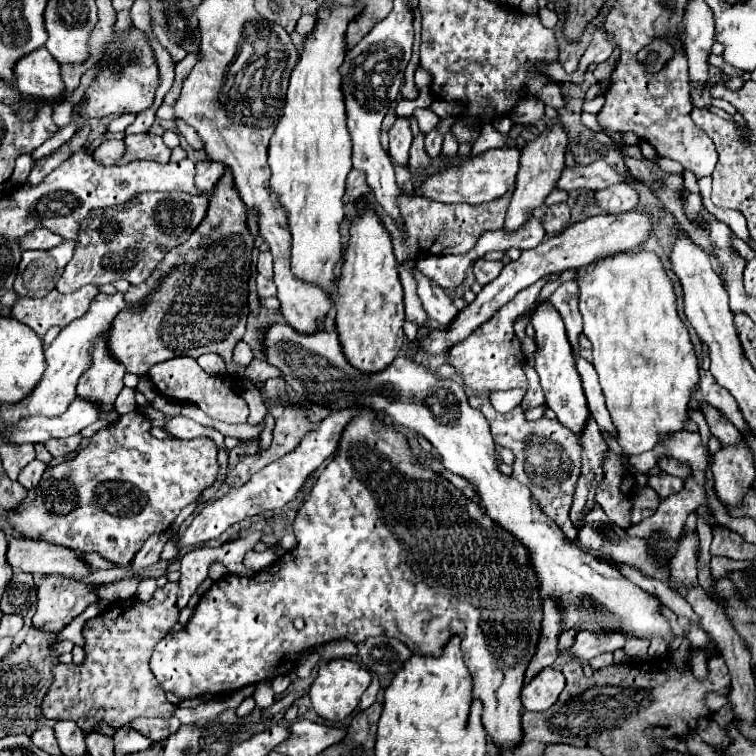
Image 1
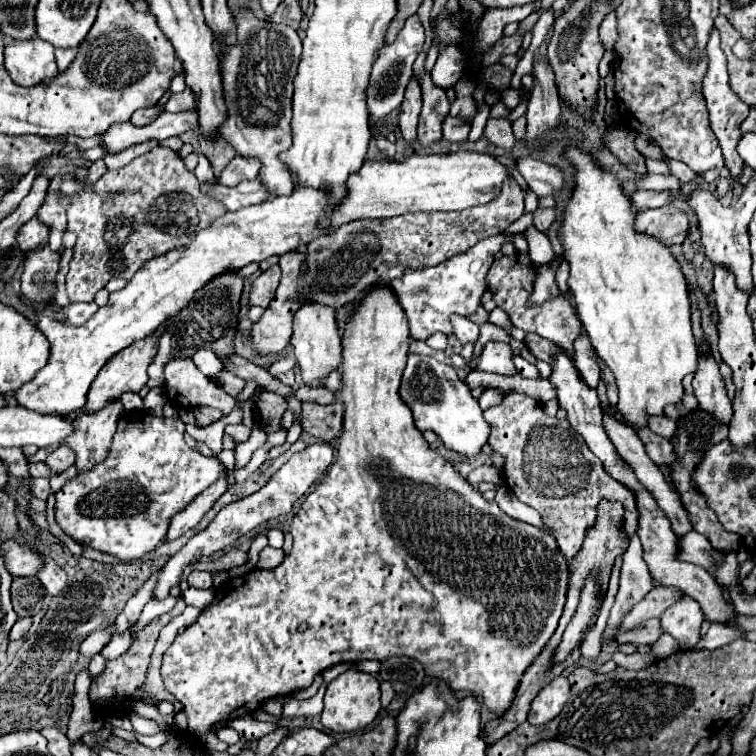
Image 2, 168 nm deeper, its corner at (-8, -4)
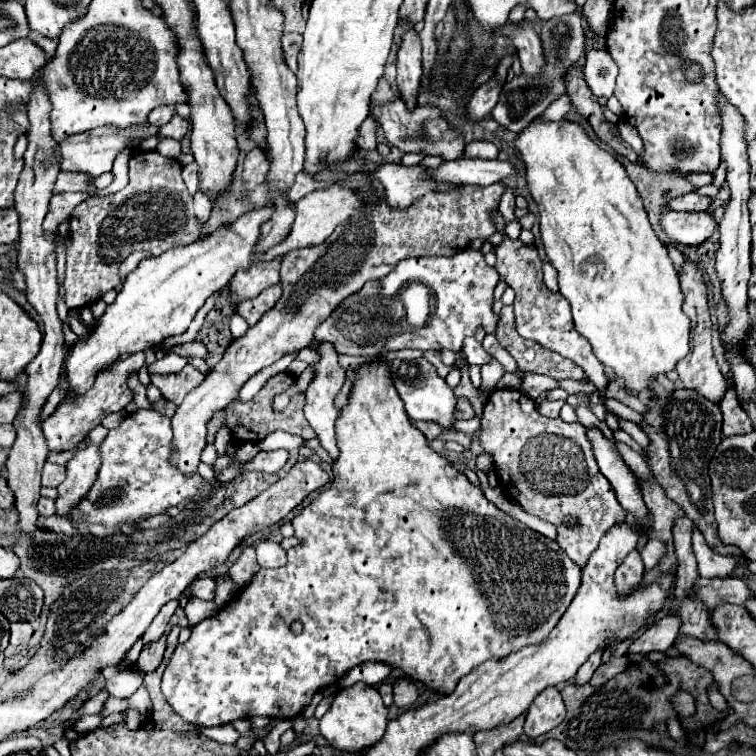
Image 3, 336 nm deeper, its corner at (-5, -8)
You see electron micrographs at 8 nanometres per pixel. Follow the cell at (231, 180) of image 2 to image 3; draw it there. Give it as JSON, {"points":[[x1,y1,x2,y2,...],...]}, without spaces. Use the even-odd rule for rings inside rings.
{"points":[[254,148,252,152,248,152,246,156,246,164,244,164,244,184,248,190,254,190,254,186,262,184,266,180,270,168,270,158,268,158,268,150,264,148]]}

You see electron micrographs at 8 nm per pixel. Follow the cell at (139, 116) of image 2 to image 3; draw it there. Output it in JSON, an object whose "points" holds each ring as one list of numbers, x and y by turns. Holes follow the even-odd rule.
{"points":[[160,106,160,108,156,108,156,110,152,110,152,116,148,118,150,120,150,124,154,124,154,126,164,126,166,122,170,122,170,118,176,114,176,110,174,110,174,106]]}

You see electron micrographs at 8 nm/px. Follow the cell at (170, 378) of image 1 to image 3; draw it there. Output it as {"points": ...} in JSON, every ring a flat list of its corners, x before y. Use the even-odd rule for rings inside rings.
{"points":[[186,364,176,374,152,374,150,380,156,388,160,388,164,400,178,406,184,400,184,396,204,380,204,374,196,370,192,364]]}

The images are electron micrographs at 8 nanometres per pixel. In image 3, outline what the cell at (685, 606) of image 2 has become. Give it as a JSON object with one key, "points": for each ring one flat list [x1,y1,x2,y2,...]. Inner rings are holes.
{"points":[[664,616,660,622,654,622,650,628,644,630,642,636,638,636,630,646,628,654,648,654,654,650,668,650,680,630,680,618,676,616]]}

